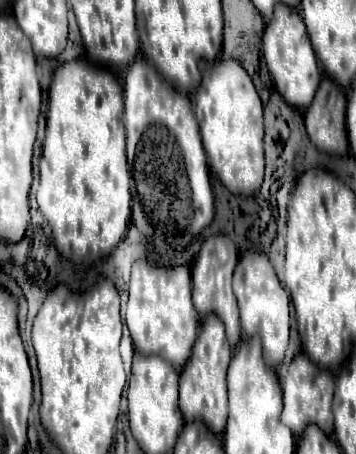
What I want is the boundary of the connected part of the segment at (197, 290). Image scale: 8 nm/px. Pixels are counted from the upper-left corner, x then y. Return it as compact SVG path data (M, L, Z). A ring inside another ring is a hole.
M212 236L212 238L204 240L200 256L196 258L196 262L192 266L192 302L194 302L200 318L216 314L224 322L226 336L228 336L232 350L238 346L238 342L242 338L236 296L232 292L232 274L234 274L236 262L238 262L238 250L236 250L234 242L226 236Z

